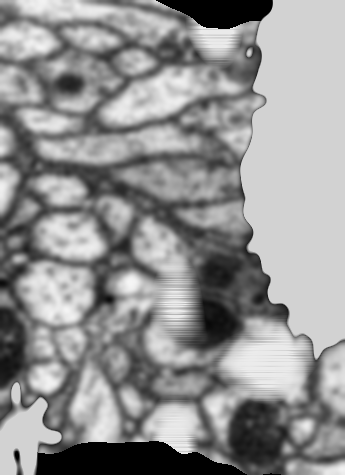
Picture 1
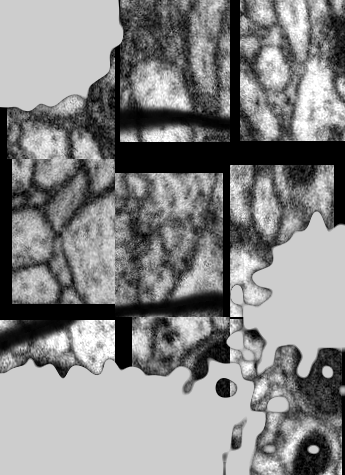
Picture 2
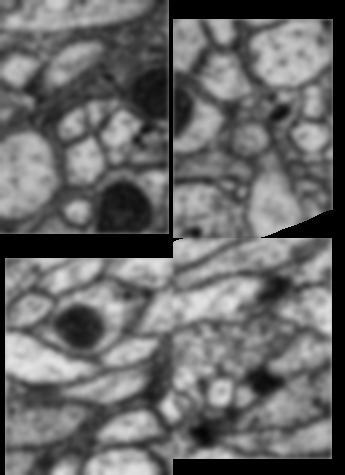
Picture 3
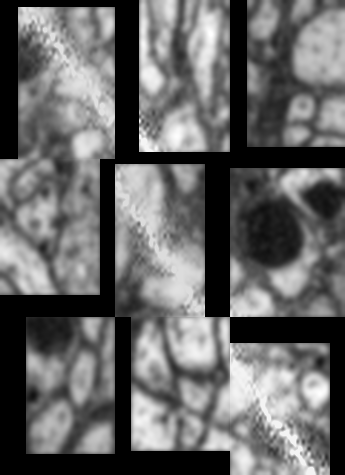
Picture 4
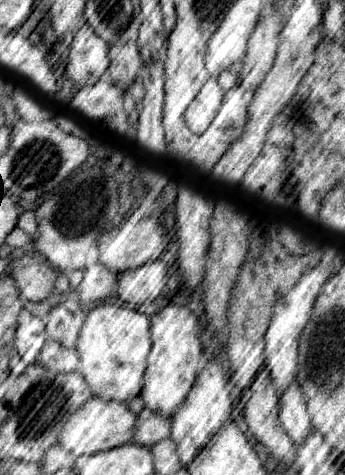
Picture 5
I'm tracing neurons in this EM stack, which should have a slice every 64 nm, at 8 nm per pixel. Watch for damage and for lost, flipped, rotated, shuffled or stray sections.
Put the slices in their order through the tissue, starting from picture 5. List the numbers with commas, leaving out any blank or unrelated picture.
5, 4, 3, 2, 1

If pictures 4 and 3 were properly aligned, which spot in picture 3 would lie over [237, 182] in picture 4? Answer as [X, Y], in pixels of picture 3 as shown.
[113, 72]

